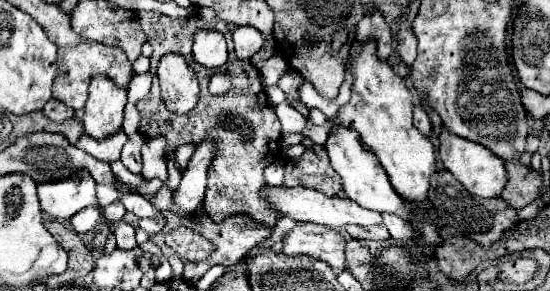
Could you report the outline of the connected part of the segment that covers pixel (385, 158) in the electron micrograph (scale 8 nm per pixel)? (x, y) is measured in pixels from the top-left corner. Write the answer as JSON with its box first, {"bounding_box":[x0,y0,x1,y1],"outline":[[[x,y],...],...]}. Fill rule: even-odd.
{"bounding_box":[335,41,435,203],"outline":[[[373,41],[359,45],[353,43],[349,51],[349,65],[353,73],[351,99],[337,111],[335,123],[341,127],[351,127],[361,135],[361,141],[377,155],[379,163],[387,171],[395,191],[403,193],[411,203],[427,201],[429,177],[435,173],[435,149],[429,137],[421,135],[413,127],[413,93],[401,79],[389,61],[377,57],[377,45]]]}

